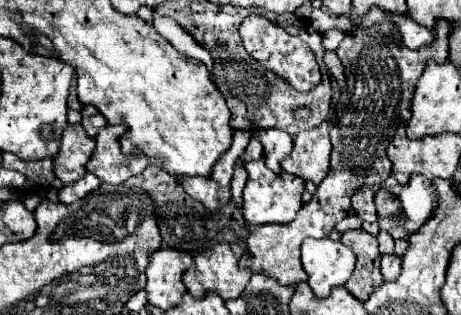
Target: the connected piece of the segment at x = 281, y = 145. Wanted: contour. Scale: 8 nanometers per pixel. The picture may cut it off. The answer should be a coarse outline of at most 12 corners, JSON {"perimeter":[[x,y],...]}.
{"perimeter":[[257,132],[265,148],[267,168],[281,174],[279,164],[291,154],[287,132]]}

